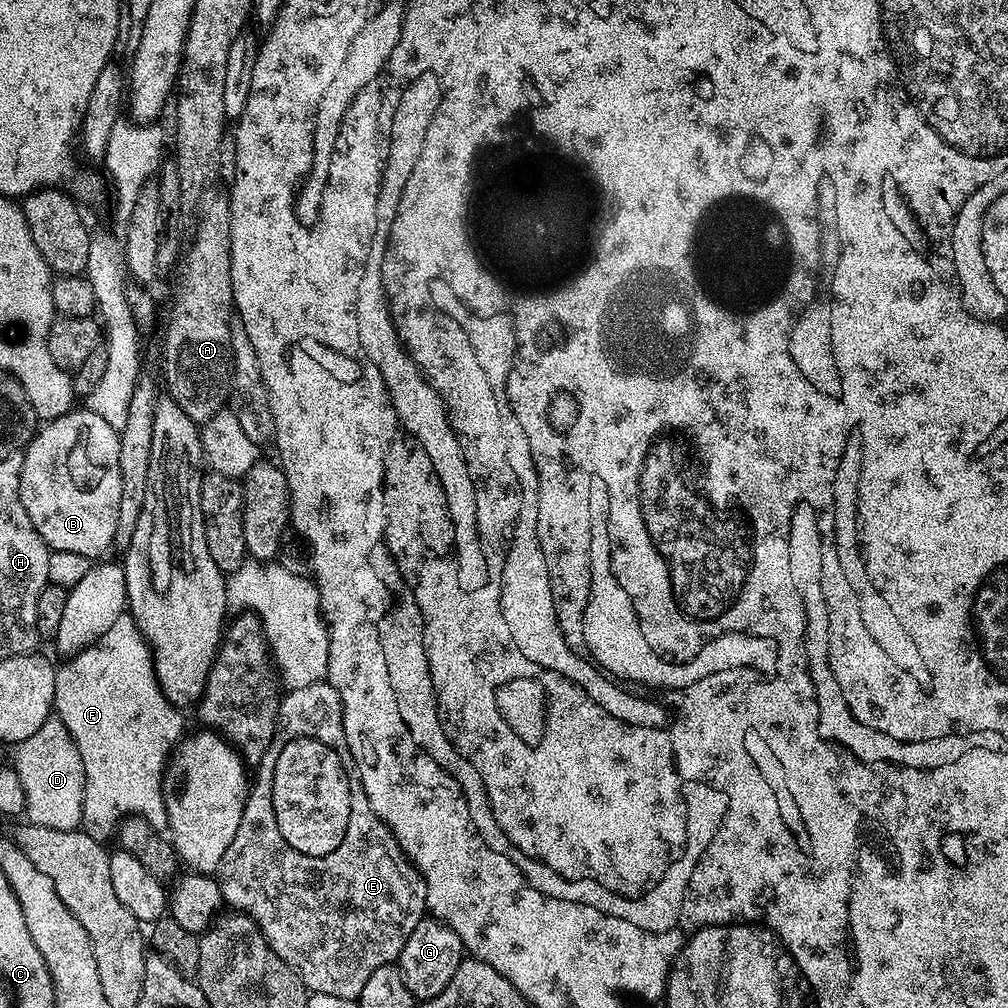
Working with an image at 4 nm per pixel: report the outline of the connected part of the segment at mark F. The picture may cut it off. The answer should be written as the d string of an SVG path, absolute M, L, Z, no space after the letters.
M131 615L120 616L114 626L106 633L98 637L97 640L82 649L76 655L67 657L63 661L64 665L56 668L56 685L54 686L54 712L70 732L70 737L77 744L81 752L82 766L85 768L85 796L82 806L82 830L90 838L104 842L107 836L111 837L120 826L120 821L126 816L140 816L154 830L168 832L168 815L166 814L166 802L164 801L164 774L166 771L166 761L171 757L175 747L180 743L185 735L184 720L181 709L173 708L172 703L162 694L160 683L156 680L156 671L152 665L152 650L144 640L144 635L138 630L138 626L132 621Z

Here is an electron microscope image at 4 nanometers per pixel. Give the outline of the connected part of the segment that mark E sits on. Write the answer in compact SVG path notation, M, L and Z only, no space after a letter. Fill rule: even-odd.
M246 815L246 818L242 818L242 822L238 822L238 834L234 834L234 842L230 842L230 850L226 850L226 854L225 854L225 855L224 855L224 857L223 857L223 858L222 858L222 862L221 862L221 863L220 863L220 867L219 867L219 869L218 869L218 879L219 879L219 882L220 882L220 893L221 893L221 894L222 894L222 895L224 895L224 902L225 902L225 905L227 905L227 907L228 907L228 908L229 908L229 909L232 909L232 910L235 910L235 911L236 911L236 912L237 912L237 913L240 913L240 914L243 914L243 915L245 915L245 916L248 916L248 917L249 917L249 918L250 918L250 919L251 919L251 920L252 920L252 921L253 921L253 922L254 922L254 923L255 923L255 924L256 924L256 925L257 925L257 926L258 926L258 927L260 927L260 929L261 929L261 930L262 930L262 934L263 934L263 935L264 935L264 937L265 937L265 938L266 938L266 942L267 942L267 943L268 943L268 945L269 945L269 946L270 946L270 947L272 947L272 949L273 949L273 950L274 950L274 954L278 954L278 958L282 958L282 962L286 962L286 966L290 966L290 967L291 967L291 968L292 968L292 969L294 969L294 970L295 970L295 972L296 972L296 973L297 973L297 974L298 974L298 978L302 978L302 982L303 982L303 983L304 983L304 987L305 987L305 988L307 988L307 989L308 989L308 991L309 991L309 993L313 993L313 992L321 992L321 993L322 993L322 994L334 994L334 998L346 998L346 999L347 999L347 1000L355 1000L355 1001L359 1001L359 998L360 998L360 995L361 995L361 994L362 994L362 986L366 986L366 981L367 981L367 980L369 980L369 979L370 979L370 974L374 974L374 970L378 970L378 966L386 966L386 965L387 965L387 964L396 964L396 963L397 963L397 961L399 961L399 958L400 958L400 955L401 955L401 954L402 954L402 950L403 950L403 946L404 946L404 945L406 945L406 940L407 940L407 938L409 938L409 936L410 936L410 934L412 934L412 933L413 933L413 931L414 931L414 928L415 928L415 927L416 927L416 926L418 926L418 922L419 922L419 921L420 921L420 920L421 920L421 919L423 919L423 918L424 918L424 917L425 917L425 916L426 916L426 909L427 909L427 907L428 907L428 903L427 903L427 902L426 902L426 894L427 894L427 893L428 893L428 891L427 891L427 890L426 890L426 886L425 886L425 885L424 885L424 879L423 879L423 878L421 878L421 876L420 876L420 871L418 871L418 869L417 869L417 868L416 868L416 867L414 867L414 865L413 865L413 864L412 864L412 863L410 863L410 862L409 862L409 861L408 861L408 856L407 856L407 854L405 854L405 852L404 852L404 851L403 851L403 850L401 850L401 849L400 849L400 847L399 847L399 846L398 846L398 842L397 842L397 841L396 841L396 840L395 840L395 838L393 838L393 837L392 837L392 834L391 834L391 832L389 832L389 831L388 831L388 825L387 825L387 824L384 824L384 823L382 823L382 821L380 821L380 820L379 820L379 819L377 819L377 817L375 817L375 818L374 818L374 819L372 819L372 820L370 820L370 824L372 824L372 826L370 826L370 828L372 828L372 830L370 830L370 834L368 834L368 836L366 836L366 840L368 840L368 844L366 844L366 846L364 846L364 848L354 848L354 844L348 844L348 846L346 846L346 844L340 844L340 845L339 845L339 846L338 846L338 850L342 850L342 860L330 860L330 862L326 862L326 857L324 857L324 856L307 856L307 855L306 855L306 854L302 854L302 853L301 853L301 852L300 852L300 853L299 853L299 854L298 854L298 855L297 855L297 856L294 856L294 850L293 850L293 851L292 851L292 858L290 858L290 856L288 856L288 850L270 850L270 844L266 844L266 842L262 842L262 836L268 836L268 838L270 838L270 824L254 824L254 820L248 820L248 815ZM350 860L352 860L352 868L350 868L350 872L348 872L348 866L346 866L346 864L348 864L348 862L350 862ZM324 862L326 862L326 864L334 864L334 862L340 862L340 866L334 866L334 868L332 868L332 870L342 870L342 872L324 872L324 874L322 874L322 876L300 876L300 870L304 870L304 872L306 872L306 866L308 866L308 870L312 870L312 872L322 872L322 870L324 870L324 868L326 868L326 866L324 866Z

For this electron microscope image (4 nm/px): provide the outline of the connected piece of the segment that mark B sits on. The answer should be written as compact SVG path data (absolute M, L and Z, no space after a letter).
M69 410L63 416L59 416L57 420L47 421L37 431L36 435L32 437L32 441L28 444L28 447L23 449L22 455L24 461L22 462L22 474L20 475L22 506L26 506L26 514L34 526L34 530L38 530L38 534L43 538L51 551L70 551L73 554L80 554L89 558L100 558L105 555L103 552L108 547L110 549L113 547L116 538L116 527L118 526L118 502L122 502L122 474L118 470L119 445L120 433L117 429L110 426L110 422L106 422L106 418L102 418L91 410L85 410L85 412Z

